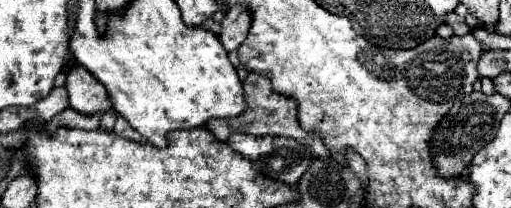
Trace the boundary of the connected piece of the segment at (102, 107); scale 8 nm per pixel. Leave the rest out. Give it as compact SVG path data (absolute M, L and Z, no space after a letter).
M82 65L68 73L66 89L70 95L70 107L82 115L102 115L106 111L114 111L110 97L106 97L106 89L102 89L100 81L94 79L92 73L88 73Z

